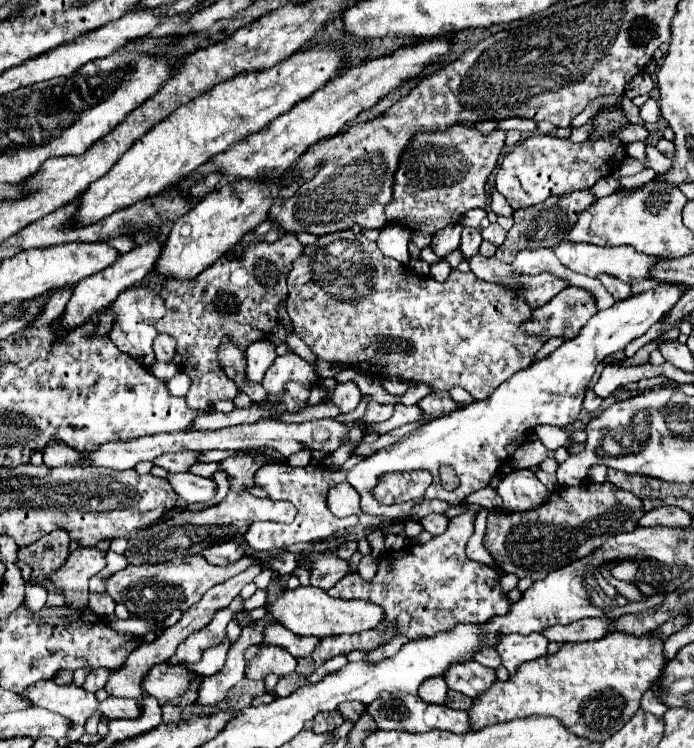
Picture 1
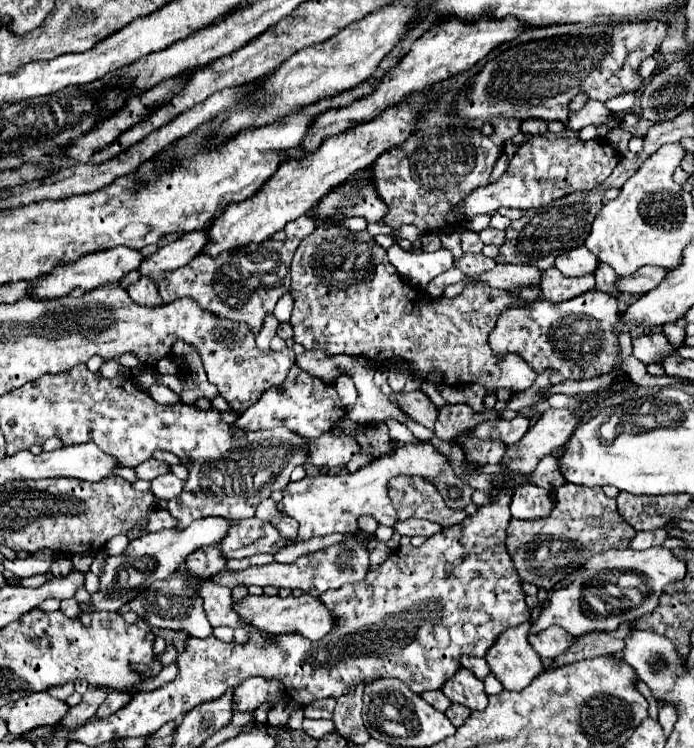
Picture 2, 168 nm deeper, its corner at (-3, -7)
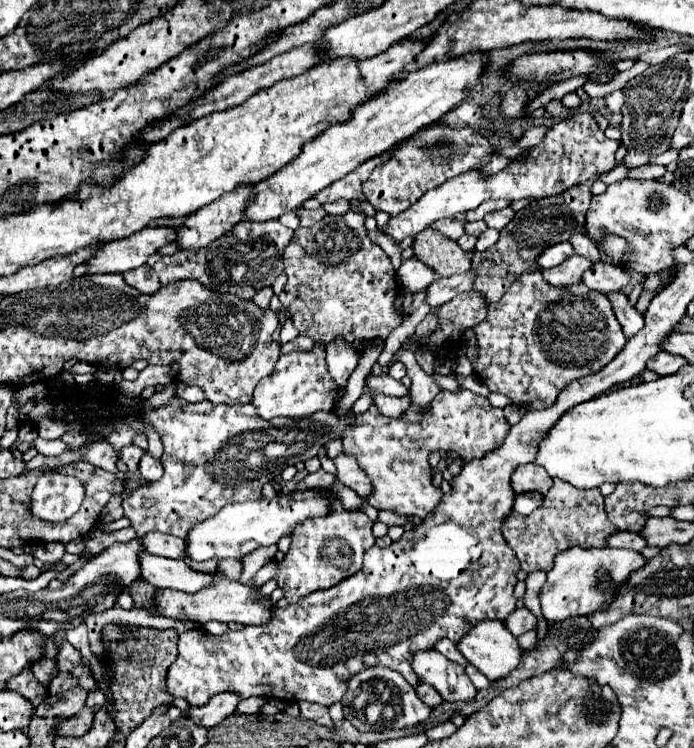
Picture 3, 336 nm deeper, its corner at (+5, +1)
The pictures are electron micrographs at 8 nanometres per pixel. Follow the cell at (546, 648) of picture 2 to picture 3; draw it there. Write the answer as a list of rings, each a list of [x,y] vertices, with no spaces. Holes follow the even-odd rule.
[[[522,607],[522,609],[514,609],[514,611],[504,619],[504,625],[506,625],[506,629],[508,629],[512,635],[520,637],[522,633],[526,633],[526,631],[530,631],[530,629],[536,629],[536,617],[534,617],[526,607]]]

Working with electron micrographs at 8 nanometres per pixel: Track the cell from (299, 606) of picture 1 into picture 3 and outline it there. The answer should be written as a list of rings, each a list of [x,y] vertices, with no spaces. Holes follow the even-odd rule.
[[[226,579],[212,581],[208,587],[200,589],[198,593],[184,593],[184,591],[172,591],[172,589],[158,589],[152,597],[152,605],[156,611],[164,617],[176,619],[176,621],[222,621],[222,623],[242,623],[242,625],[262,625],[270,619],[274,607],[264,607],[256,601],[256,595],[252,595],[252,589],[242,583],[228,583]]]

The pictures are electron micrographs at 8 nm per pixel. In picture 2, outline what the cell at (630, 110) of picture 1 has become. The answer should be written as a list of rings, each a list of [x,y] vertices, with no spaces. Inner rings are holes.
[[[588,99],[580,111],[570,113],[570,121],[566,124],[572,131],[580,131],[586,125],[604,125],[608,127],[608,131],[612,131],[622,127],[622,119],[604,103]]]

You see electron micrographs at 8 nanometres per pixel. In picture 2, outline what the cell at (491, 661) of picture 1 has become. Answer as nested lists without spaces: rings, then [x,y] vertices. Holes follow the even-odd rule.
[[[466,655],[464,659],[460,659],[460,663],[462,663],[462,667],[470,669],[480,679],[484,679],[486,675],[490,675],[490,667],[488,667],[488,663],[482,657],[470,657],[470,655]]]

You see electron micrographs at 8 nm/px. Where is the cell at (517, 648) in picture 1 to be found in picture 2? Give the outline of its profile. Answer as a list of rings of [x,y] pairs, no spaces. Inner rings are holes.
[[[528,623],[504,631],[484,659],[504,689],[510,691],[528,687],[544,671],[540,655],[528,643]]]

